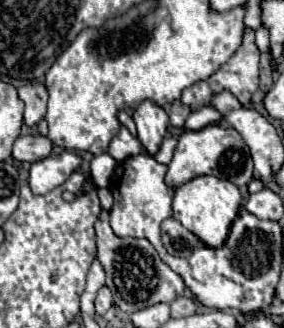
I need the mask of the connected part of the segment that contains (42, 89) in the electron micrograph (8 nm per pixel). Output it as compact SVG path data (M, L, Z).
M30 82L18 88L18 96L24 100L26 110L24 110L24 122L28 126L36 126L38 120L44 118L46 114L46 102L48 102L48 94L46 94L46 86L40 82Z

